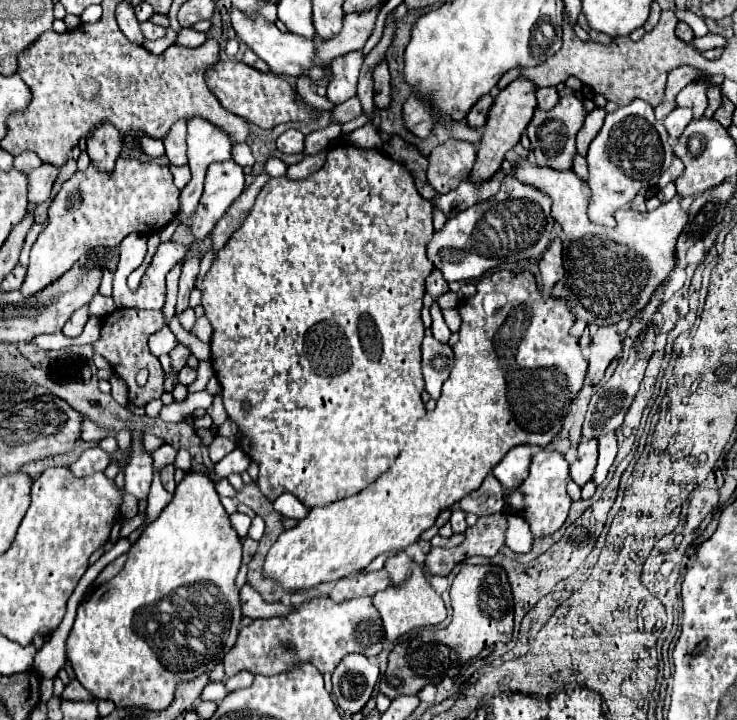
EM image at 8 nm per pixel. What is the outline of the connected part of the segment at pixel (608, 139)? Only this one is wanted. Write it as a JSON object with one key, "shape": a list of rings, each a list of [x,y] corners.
{"shape":[[[633,100],[631,104],[607,114],[603,128],[599,130],[587,152],[587,186],[591,190],[587,206],[589,220],[613,228],[613,214],[621,206],[629,204],[641,188],[653,186],[661,176],[661,168],[669,168],[671,160],[673,148],[669,144],[669,134],[663,122],[655,118],[651,104],[643,100]]]}

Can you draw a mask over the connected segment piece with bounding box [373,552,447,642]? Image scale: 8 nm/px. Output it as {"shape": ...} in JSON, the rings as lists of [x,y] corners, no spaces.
{"shape":[[[397,552],[385,562],[385,570],[391,576],[391,584],[373,596],[373,606],[379,610],[385,636],[389,642],[395,642],[401,634],[413,630],[413,628],[425,628],[425,626],[437,626],[447,618],[447,610],[443,604],[443,598],[431,588],[429,580],[423,574],[423,568],[407,558],[405,552]]]}

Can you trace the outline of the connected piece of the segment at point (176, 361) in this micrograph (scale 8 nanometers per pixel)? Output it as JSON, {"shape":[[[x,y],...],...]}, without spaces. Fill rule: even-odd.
{"shape":[[[179,344],[177,348],[173,348],[173,350],[169,352],[169,356],[171,356],[171,372],[173,372],[173,374],[177,374],[177,372],[185,366],[189,354],[191,354],[189,348],[185,348],[183,344]]]}

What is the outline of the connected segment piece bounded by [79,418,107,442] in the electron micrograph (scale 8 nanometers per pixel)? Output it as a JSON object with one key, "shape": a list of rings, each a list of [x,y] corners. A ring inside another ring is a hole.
{"shape":[[[83,420],[83,428],[81,428],[81,438],[79,440],[83,440],[83,442],[93,442],[93,440],[99,440],[101,436],[105,436],[107,432],[105,430],[101,430],[101,428],[97,428],[97,424],[91,424],[91,420]]]}

